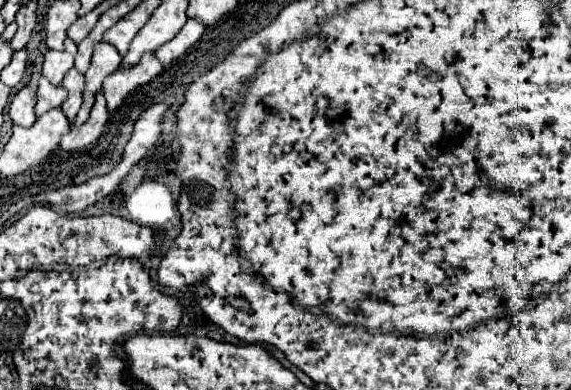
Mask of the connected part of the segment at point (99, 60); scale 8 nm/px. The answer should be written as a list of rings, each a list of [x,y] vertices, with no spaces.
[[[97,43],[93,57],[91,57],[91,65],[85,73],[85,91],[83,91],[83,105],[75,117],[75,125],[83,125],[89,119],[89,111],[95,103],[95,93],[101,89],[103,79],[107,75],[111,75],[119,63],[123,61],[123,57],[115,51],[115,47],[111,43]]]

